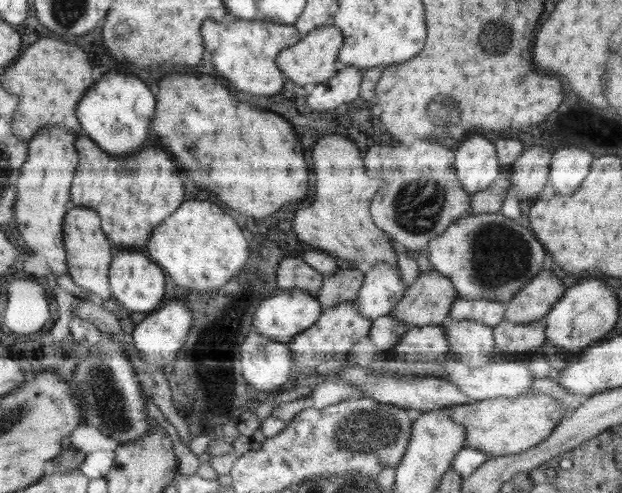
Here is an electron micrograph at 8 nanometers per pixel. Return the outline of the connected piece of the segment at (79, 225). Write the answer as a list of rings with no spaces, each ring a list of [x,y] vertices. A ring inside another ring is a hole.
[[[70,206],[69,211],[64,214],[61,233],[68,266],[67,274],[97,301],[108,300],[111,297],[109,268],[115,247],[102,232],[101,218],[94,210],[86,210],[86,206]]]

